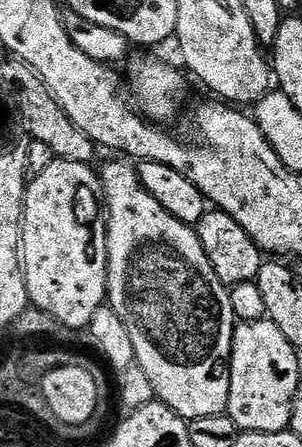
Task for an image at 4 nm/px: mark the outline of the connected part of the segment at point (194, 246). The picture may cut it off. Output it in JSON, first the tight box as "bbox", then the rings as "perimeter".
{"bbox":[102,162,238,421],"perimeter":[[[131,162],[112,163],[102,171],[108,220],[107,306],[121,318],[136,350],[135,362],[153,385],[155,398],[185,421],[223,415],[228,410],[232,338],[238,326],[229,288],[214,273],[202,241],[189,224],[175,219],[142,185]]]}

